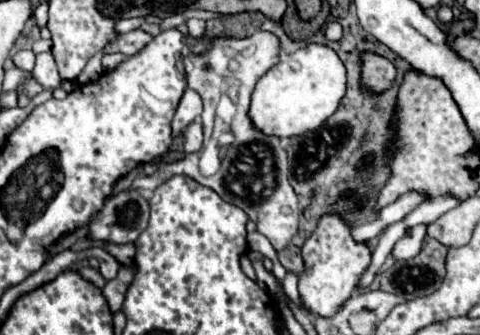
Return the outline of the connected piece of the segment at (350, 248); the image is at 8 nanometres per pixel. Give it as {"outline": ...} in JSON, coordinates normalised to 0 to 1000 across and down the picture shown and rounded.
{"outline":[[[677,642],[656,696],[631,731],[631,779],[635,809],[623,827],[627,916],[648,940],[690,946],[744,863],[752,815],[773,785],[773,755],[760,725],[740,725],[731,713],[731,684],[719,672],[719,660],[710,660],[710,648]]]}

